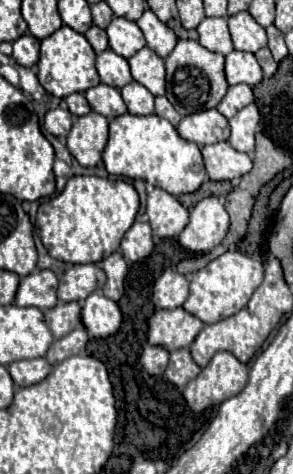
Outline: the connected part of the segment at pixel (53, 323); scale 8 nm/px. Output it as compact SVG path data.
M58 302L54 308L46 310L46 324L54 338L62 338L80 326L80 304L78 302Z

